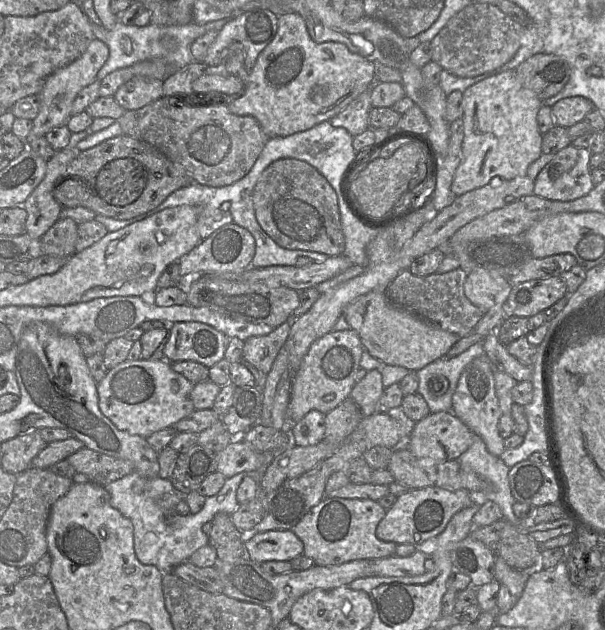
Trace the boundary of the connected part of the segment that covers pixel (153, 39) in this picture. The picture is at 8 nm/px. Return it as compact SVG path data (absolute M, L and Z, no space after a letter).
M223 18L206 24L197 24L192 21L186 25L159 26L148 24L139 27L136 25L124 24L119 19L111 30L107 30L101 25L92 23L92 30L95 38L103 41L109 48L109 57L98 71L96 80L101 81L113 71L129 67L135 63L148 59L160 60L180 69L195 61L191 54L193 42L209 31L218 32L228 21L228 18Z

